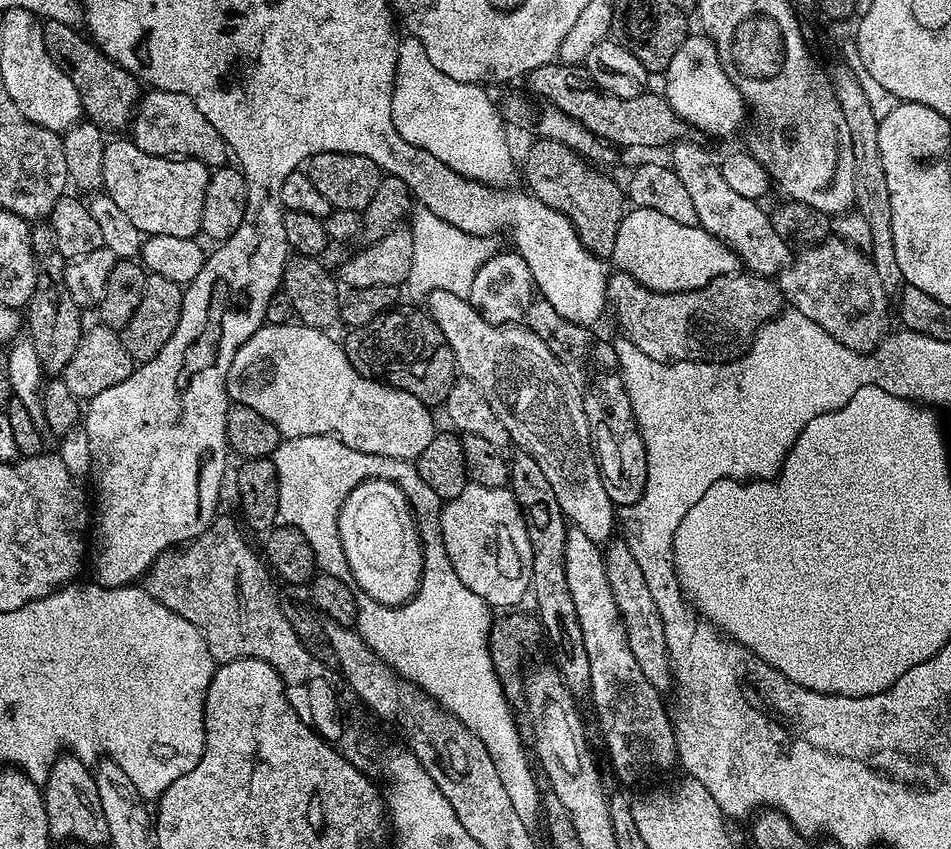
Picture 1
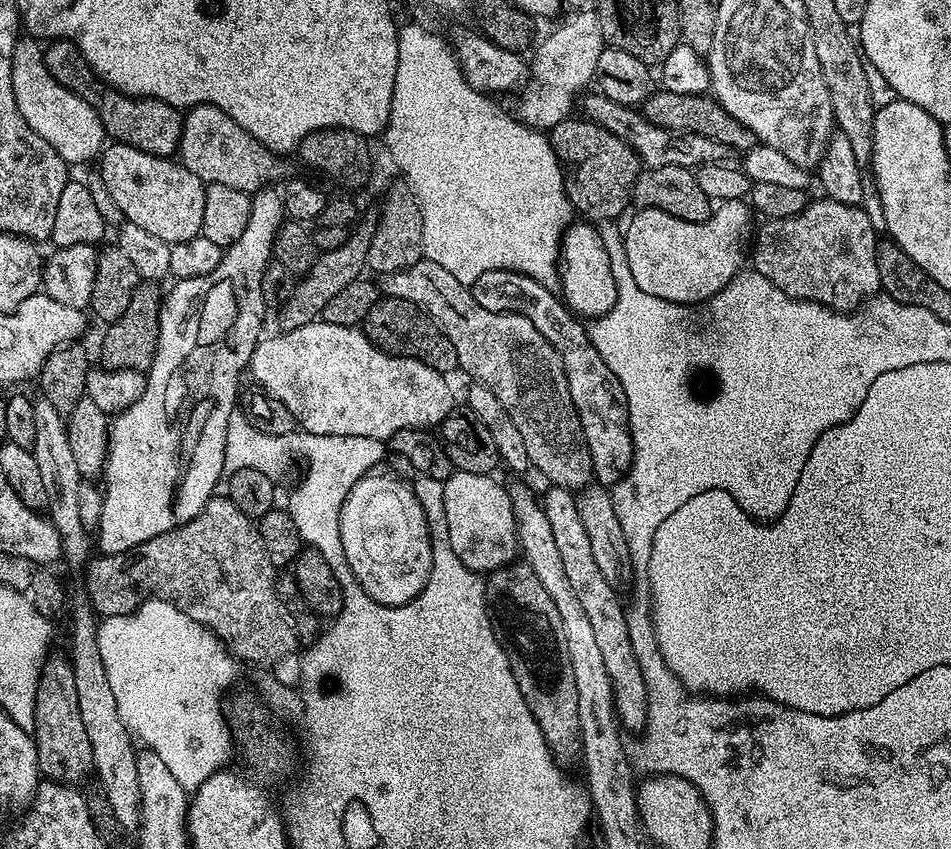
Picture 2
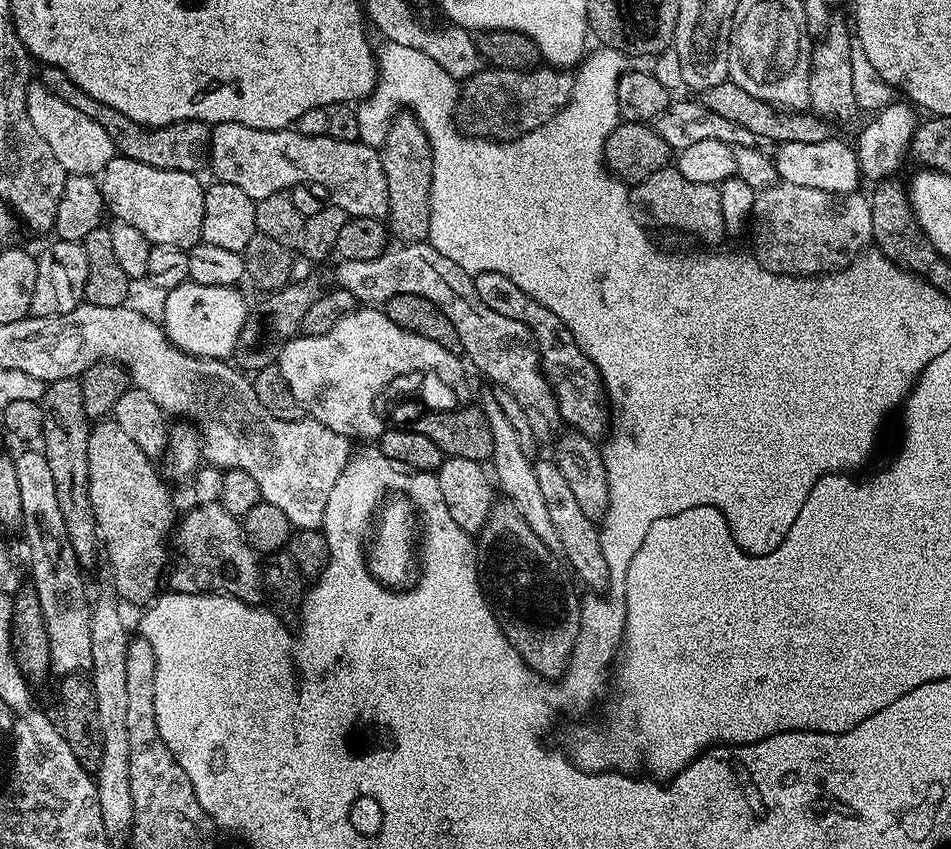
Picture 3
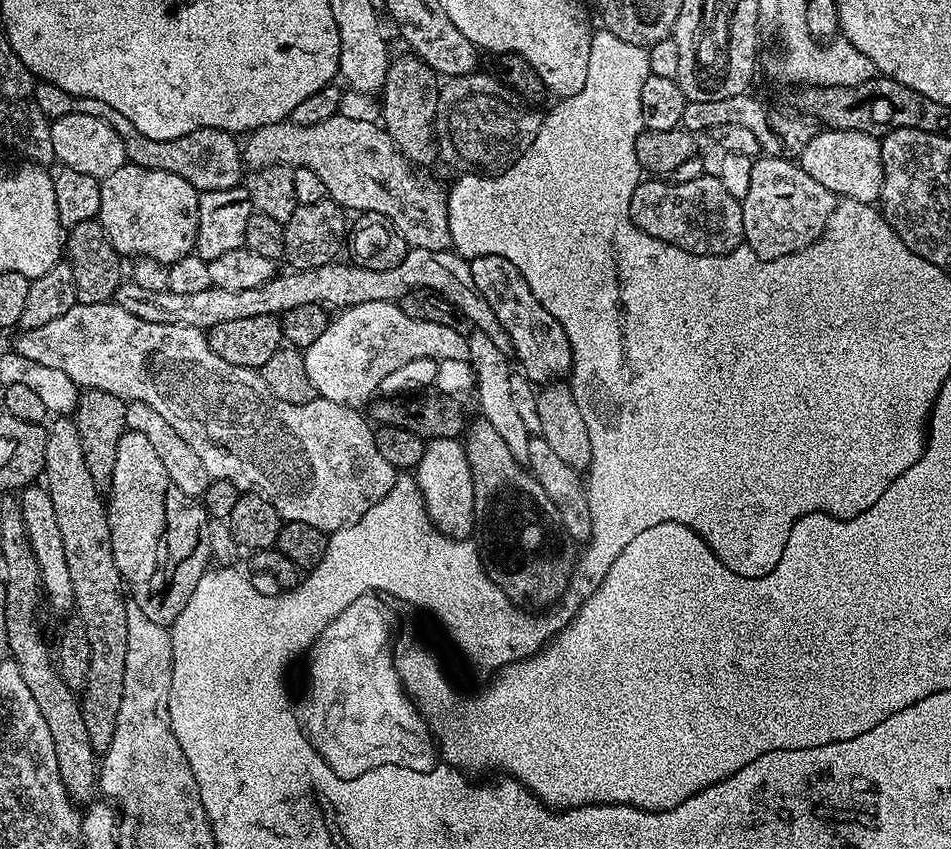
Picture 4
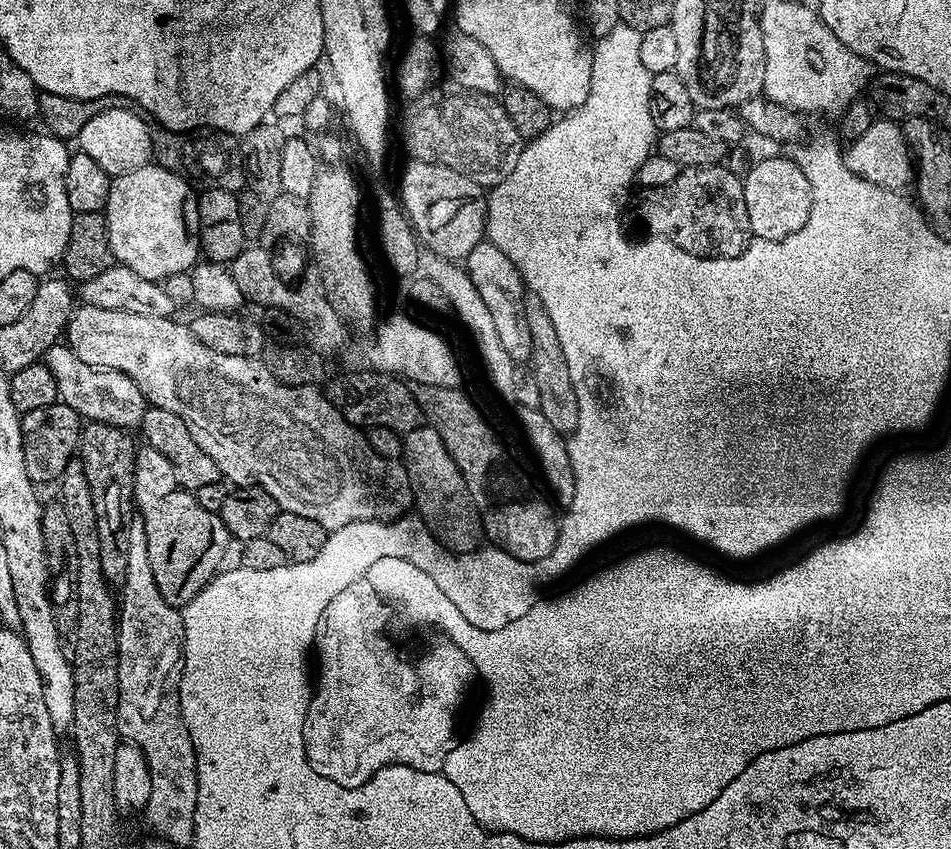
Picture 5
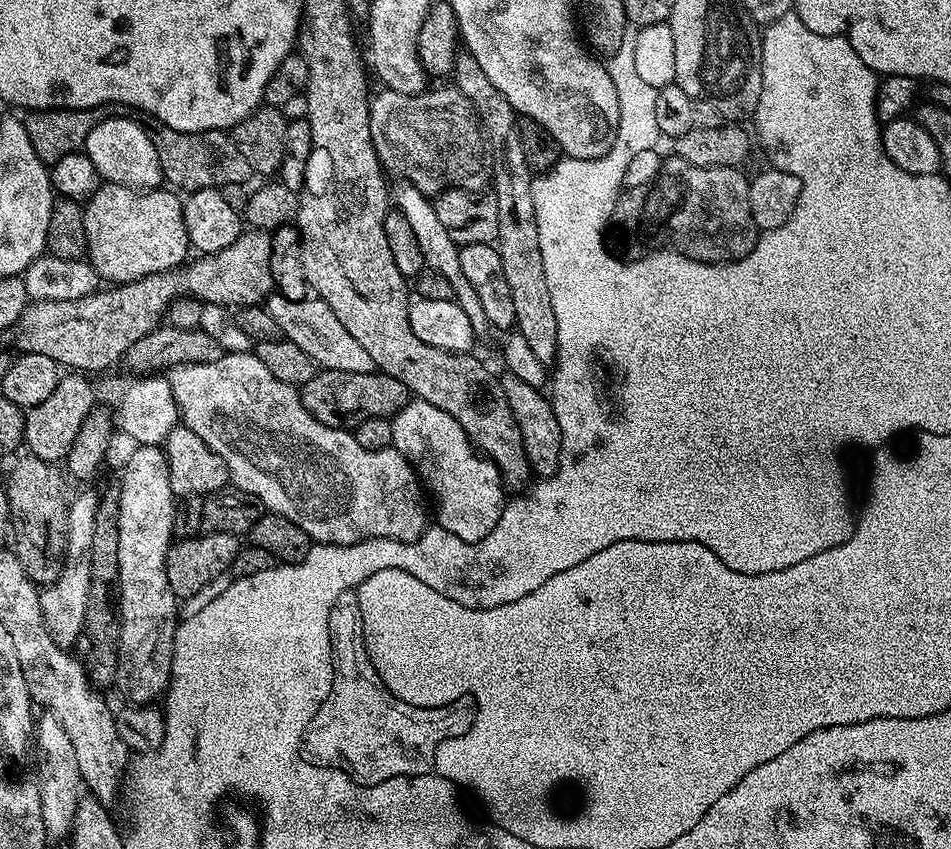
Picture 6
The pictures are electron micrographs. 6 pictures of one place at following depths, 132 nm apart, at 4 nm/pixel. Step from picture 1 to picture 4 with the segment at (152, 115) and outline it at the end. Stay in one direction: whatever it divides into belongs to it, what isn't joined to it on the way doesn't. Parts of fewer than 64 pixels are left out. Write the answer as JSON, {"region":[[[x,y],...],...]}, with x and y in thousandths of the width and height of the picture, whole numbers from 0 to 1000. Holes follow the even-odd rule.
{"region":[[[360,135],[343,139],[334,148],[295,144],[260,157],[254,187],[262,199],[285,193],[330,200],[343,218],[345,231],[371,251],[402,252],[427,280],[430,293],[472,296],[475,292],[471,260],[471,229],[458,212],[441,207],[434,194],[412,168],[410,158],[395,141],[377,141]]]}

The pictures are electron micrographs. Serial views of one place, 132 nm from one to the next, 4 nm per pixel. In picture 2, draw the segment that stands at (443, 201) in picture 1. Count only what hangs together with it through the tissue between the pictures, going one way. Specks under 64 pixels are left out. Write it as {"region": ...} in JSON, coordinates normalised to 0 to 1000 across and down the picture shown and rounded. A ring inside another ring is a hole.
{"region":[[[606,261],[598,267],[597,272],[593,274],[589,290],[591,314],[587,320],[587,335],[590,340],[593,338],[591,352],[603,369],[609,370],[611,373],[636,372],[650,351],[650,337],[646,327],[641,299],[635,289],[632,270],[618,261],[610,263],[614,264]]]}

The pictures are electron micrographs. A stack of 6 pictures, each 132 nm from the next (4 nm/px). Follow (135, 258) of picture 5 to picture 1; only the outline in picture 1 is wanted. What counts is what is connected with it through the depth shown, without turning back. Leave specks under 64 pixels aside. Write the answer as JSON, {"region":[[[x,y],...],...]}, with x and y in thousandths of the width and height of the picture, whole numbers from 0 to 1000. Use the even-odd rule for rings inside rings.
{"region":[[[118,163],[109,171],[108,225],[152,279],[179,276],[179,280],[203,280],[210,273],[220,201],[207,188],[154,181],[135,163]]]}

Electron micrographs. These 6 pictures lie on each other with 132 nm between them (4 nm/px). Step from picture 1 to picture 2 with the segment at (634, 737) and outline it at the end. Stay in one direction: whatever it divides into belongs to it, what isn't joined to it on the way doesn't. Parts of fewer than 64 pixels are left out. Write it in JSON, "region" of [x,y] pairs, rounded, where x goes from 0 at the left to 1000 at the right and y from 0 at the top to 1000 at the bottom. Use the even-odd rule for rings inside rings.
{"region":[[[573,574],[570,592],[574,611],[578,614],[578,624],[583,628],[583,640],[587,642],[591,668],[599,684],[604,701],[621,734],[627,748],[628,760],[633,776],[637,779],[637,794],[644,800],[644,820],[648,823],[648,846],[657,859],[665,865],[677,862],[681,849],[681,809],[679,799],[675,799],[675,784],[671,784],[671,775],[667,775],[667,761],[662,761],[662,742],[660,741],[660,722],[657,708],[652,708],[653,698],[637,686],[637,681],[625,663],[625,651],[620,643],[620,633],[612,620],[606,595],[606,580],[599,575]]]}

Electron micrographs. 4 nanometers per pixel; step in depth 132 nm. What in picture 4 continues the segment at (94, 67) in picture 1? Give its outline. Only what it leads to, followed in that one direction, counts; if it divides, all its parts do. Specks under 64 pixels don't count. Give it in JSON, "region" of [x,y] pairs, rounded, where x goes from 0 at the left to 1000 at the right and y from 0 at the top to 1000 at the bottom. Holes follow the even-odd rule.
{"region":[[[39,98],[38,119],[40,130],[44,130],[44,134],[50,138],[52,143],[65,139],[69,134],[95,134],[111,144],[130,164],[130,183],[134,192],[144,193],[158,200],[175,200],[179,205],[187,205],[196,210],[196,214],[200,214],[210,226],[247,221],[258,206],[259,194],[254,187],[254,177],[250,171],[249,161],[243,155],[230,157],[225,151],[209,151],[191,163],[178,165],[154,163],[148,155],[141,153],[141,144],[124,134],[120,125],[111,125],[111,120],[103,120],[103,115],[86,115],[78,111],[69,111],[69,106],[65,106],[65,101],[60,99]],[[230,179],[231,203],[215,203],[222,196],[223,184],[229,183]]]}

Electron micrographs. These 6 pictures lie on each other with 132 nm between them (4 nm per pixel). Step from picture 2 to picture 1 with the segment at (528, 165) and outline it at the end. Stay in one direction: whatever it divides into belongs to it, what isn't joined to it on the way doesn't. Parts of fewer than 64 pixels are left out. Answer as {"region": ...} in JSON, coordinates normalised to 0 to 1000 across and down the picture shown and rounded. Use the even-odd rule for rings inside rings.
{"region":[[[429,40],[422,46],[416,74],[416,105],[412,108],[412,138],[419,158],[423,158],[429,170],[448,177],[455,190],[473,196],[473,200],[490,210],[518,219],[534,219],[545,198],[538,194],[538,174],[530,157],[532,143],[523,119],[521,122],[513,114],[513,106],[503,99],[484,97],[482,92],[473,92],[473,87],[461,82],[461,78],[448,68],[448,59],[436,42]],[[445,243],[432,251],[431,267],[435,276],[435,310],[431,313],[428,343],[437,344],[441,339],[450,339],[454,344],[473,342],[473,346],[491,350],[498,332],[498,323],[503,323],[505,314],[524,292],[521,282],[496,278],[493,273],[482,271]]]}

